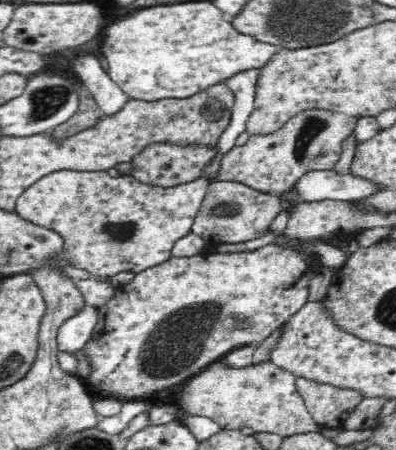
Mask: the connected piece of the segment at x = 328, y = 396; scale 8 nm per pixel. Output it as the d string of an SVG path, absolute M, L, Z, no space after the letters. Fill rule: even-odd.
M298 377L298 393L313 420L329 429L343 427L344 422L364 398L356 390L343 389Z

